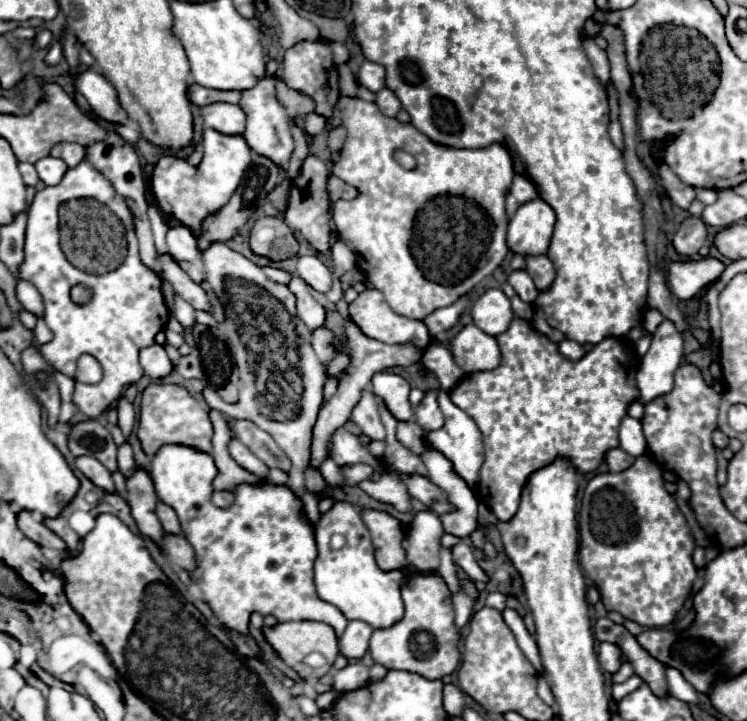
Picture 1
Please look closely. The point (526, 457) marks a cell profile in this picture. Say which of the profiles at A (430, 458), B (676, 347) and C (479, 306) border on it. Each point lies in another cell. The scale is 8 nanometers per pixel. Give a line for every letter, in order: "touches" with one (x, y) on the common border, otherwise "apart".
A: touches (476, 497)
B: touches (635, 379)
C: touches (506, 329)

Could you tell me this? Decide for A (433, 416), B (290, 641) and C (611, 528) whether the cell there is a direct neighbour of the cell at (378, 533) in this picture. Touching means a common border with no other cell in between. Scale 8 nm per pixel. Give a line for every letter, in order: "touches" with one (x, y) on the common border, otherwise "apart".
A: apart
B: apart
C: apart

